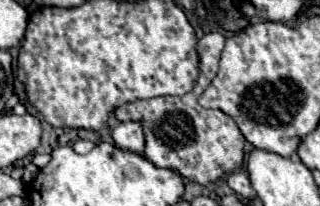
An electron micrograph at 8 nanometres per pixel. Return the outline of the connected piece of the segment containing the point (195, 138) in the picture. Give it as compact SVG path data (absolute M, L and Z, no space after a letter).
M209 32L197 40L199 54L199 78L191 92L183 96L159 96L149 100L135 100L119 106L115 110L117 120L139 120L145 128L145 158L155 166L171 168L181 176L195 180L199 184L215 182L217 178L233 172L243 162L245 138L231 116L221 110L207 110L199 106L197 98L211 84L217 74L219 58L225 46L225 36L221 32Z

